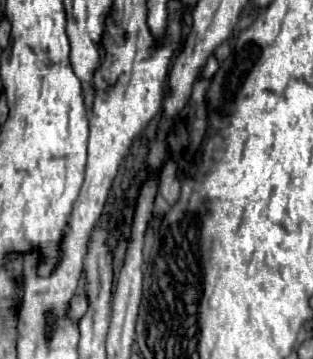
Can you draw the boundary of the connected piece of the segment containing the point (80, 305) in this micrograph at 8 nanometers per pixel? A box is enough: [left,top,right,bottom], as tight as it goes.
[71,294,89,320]

